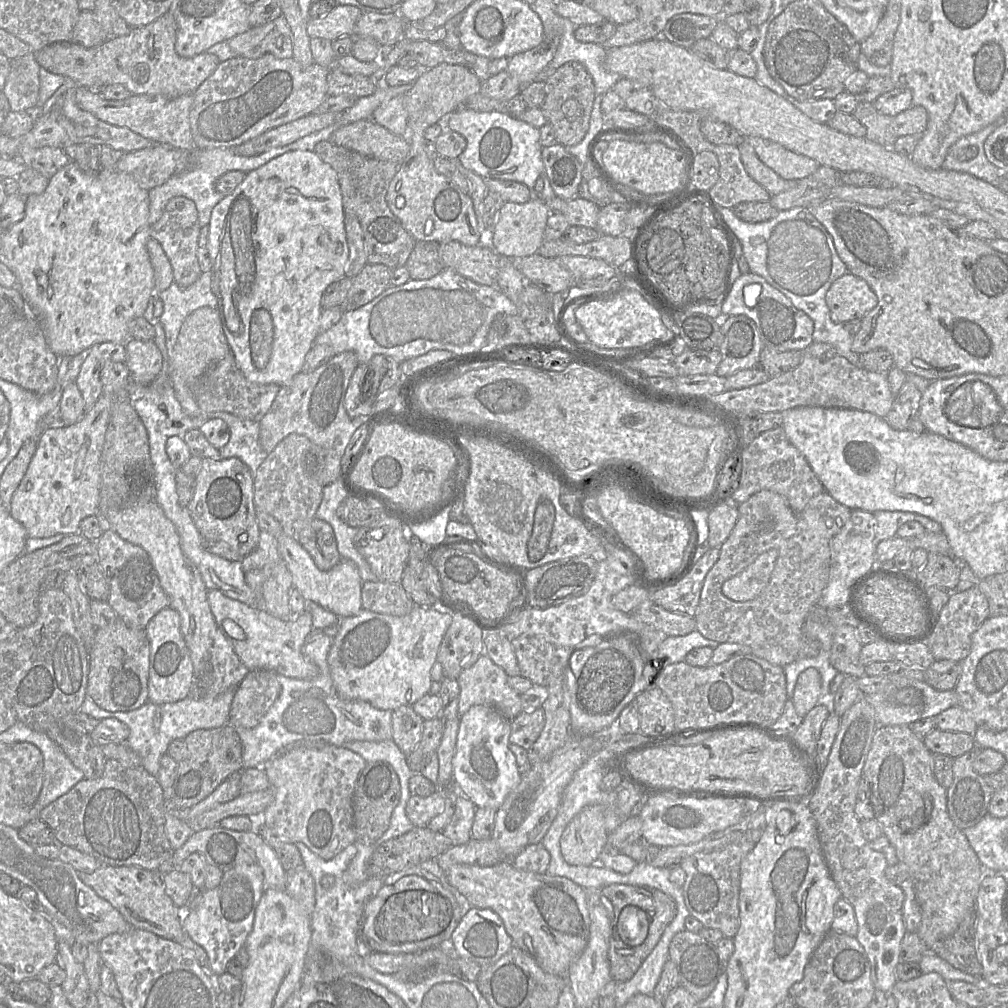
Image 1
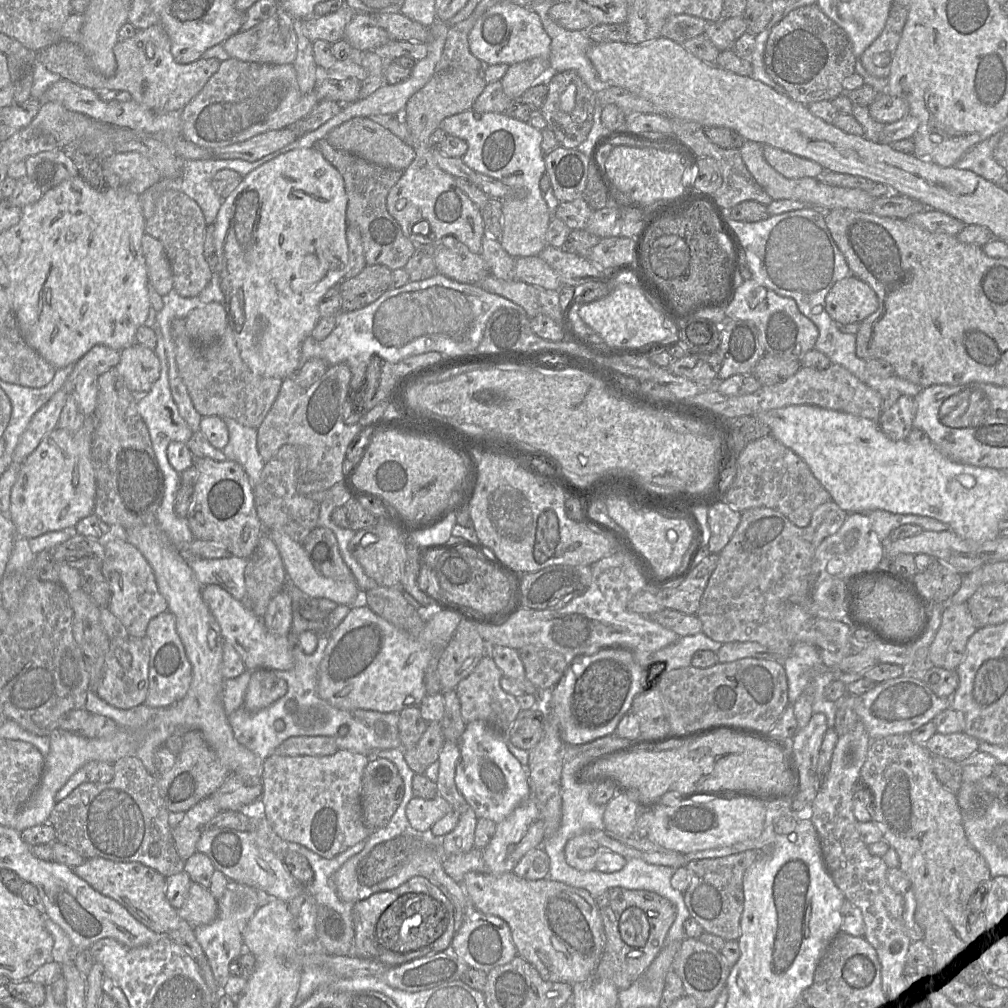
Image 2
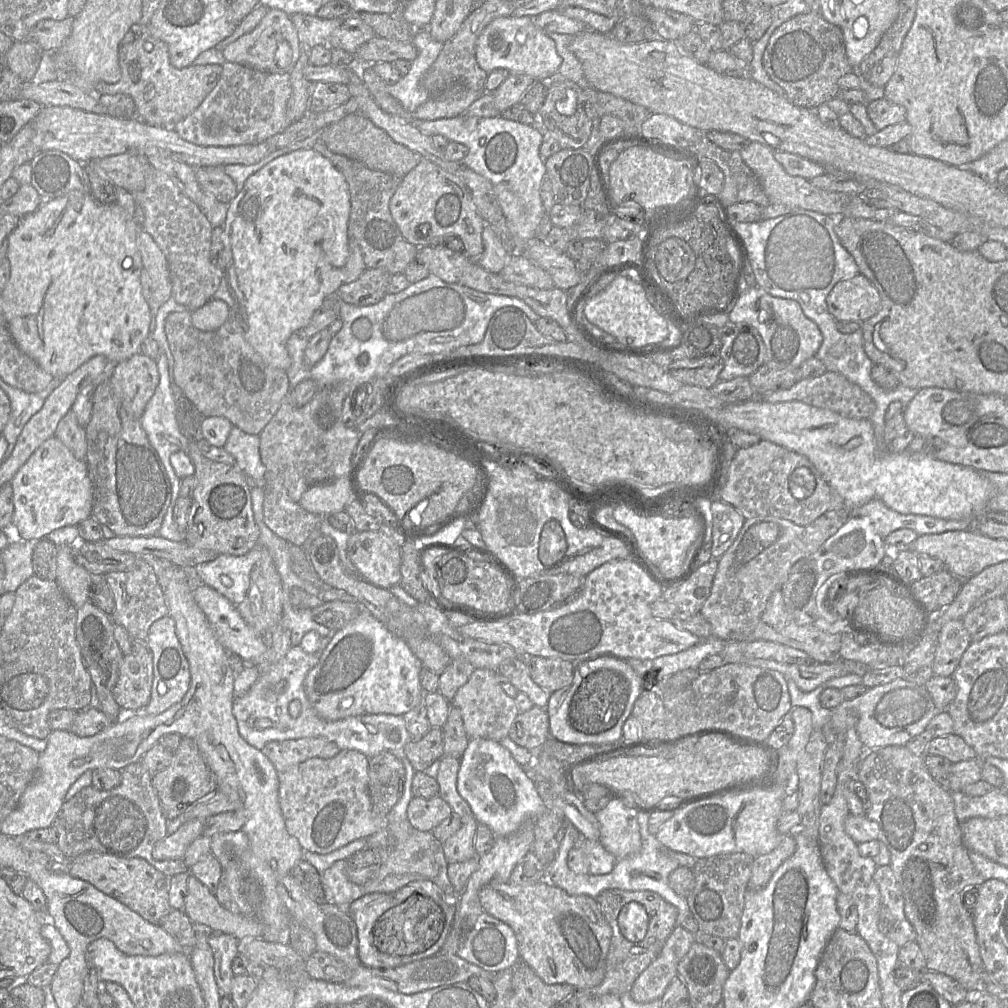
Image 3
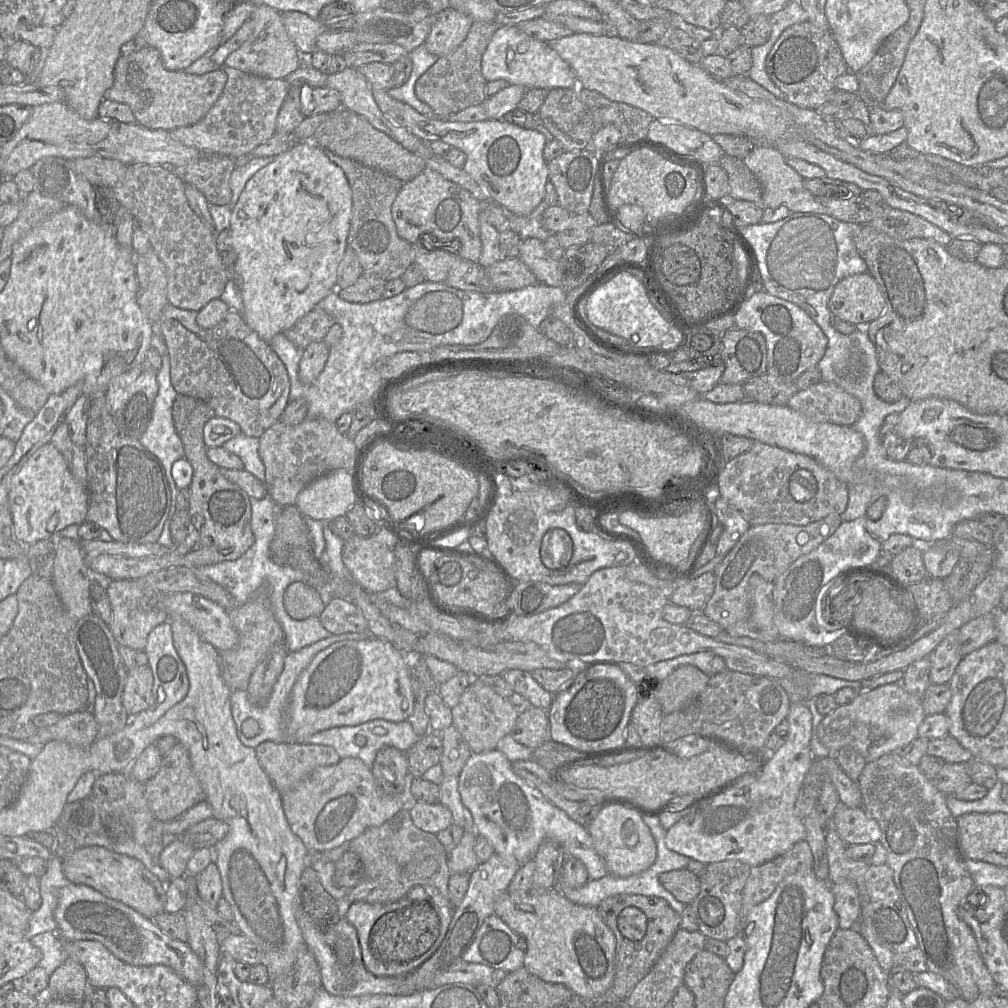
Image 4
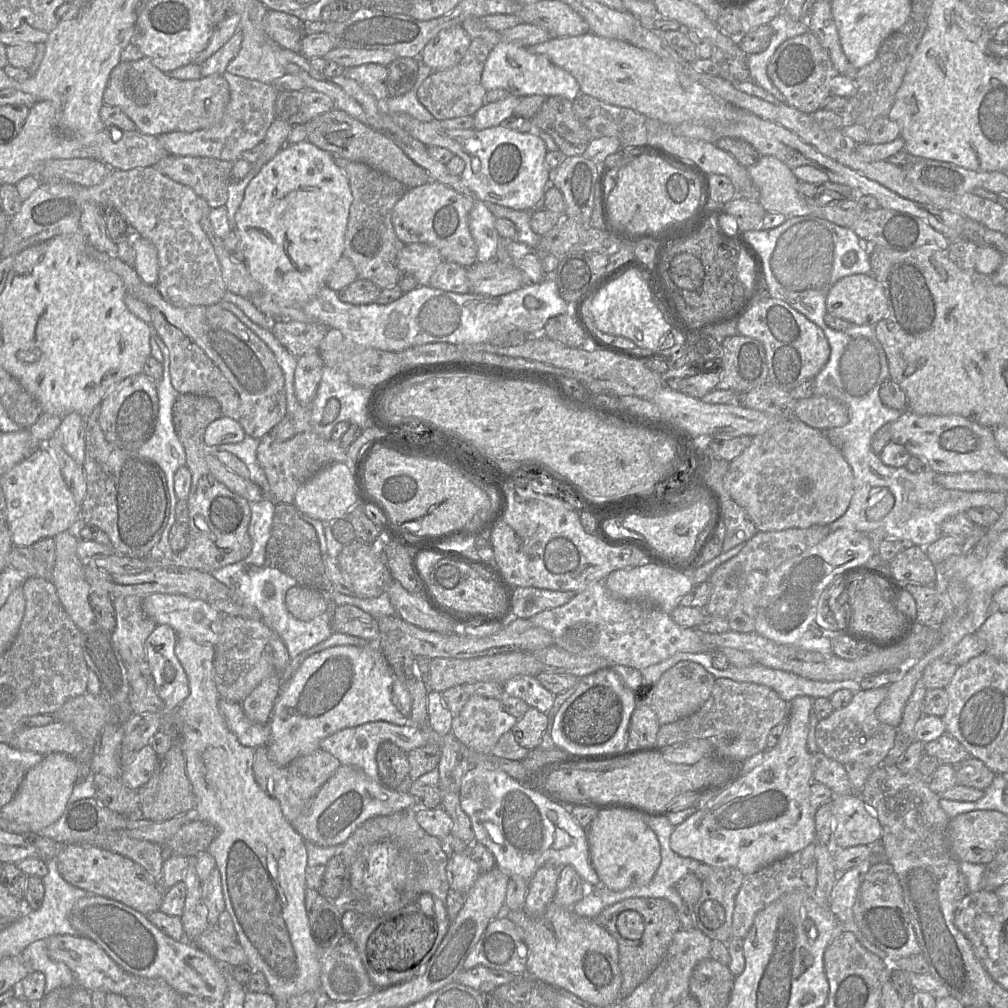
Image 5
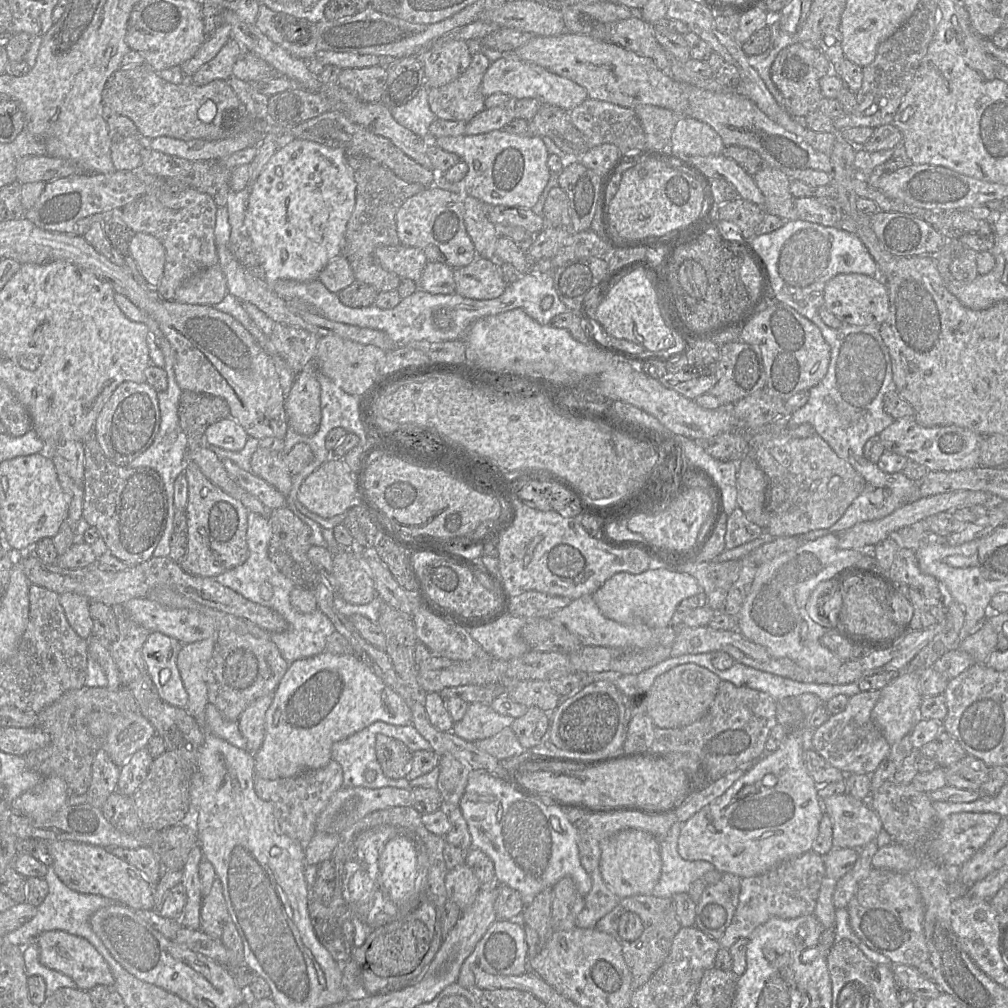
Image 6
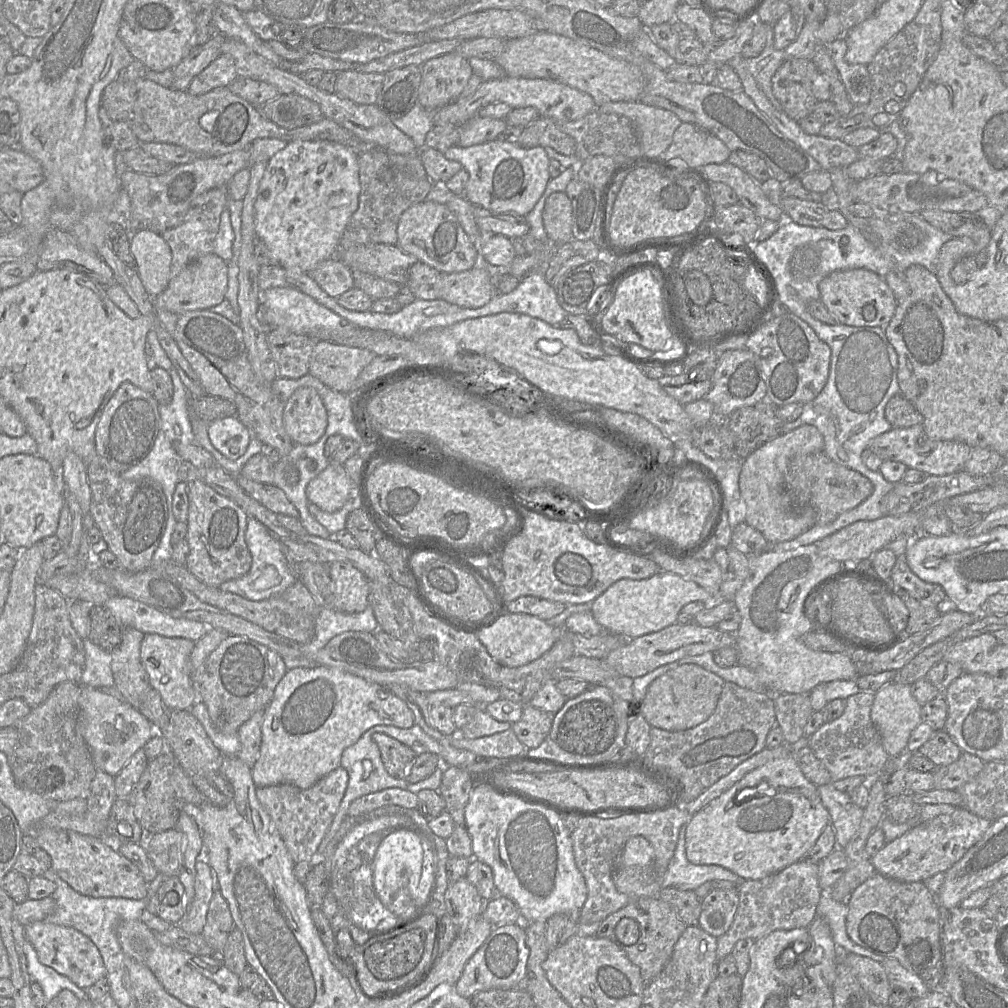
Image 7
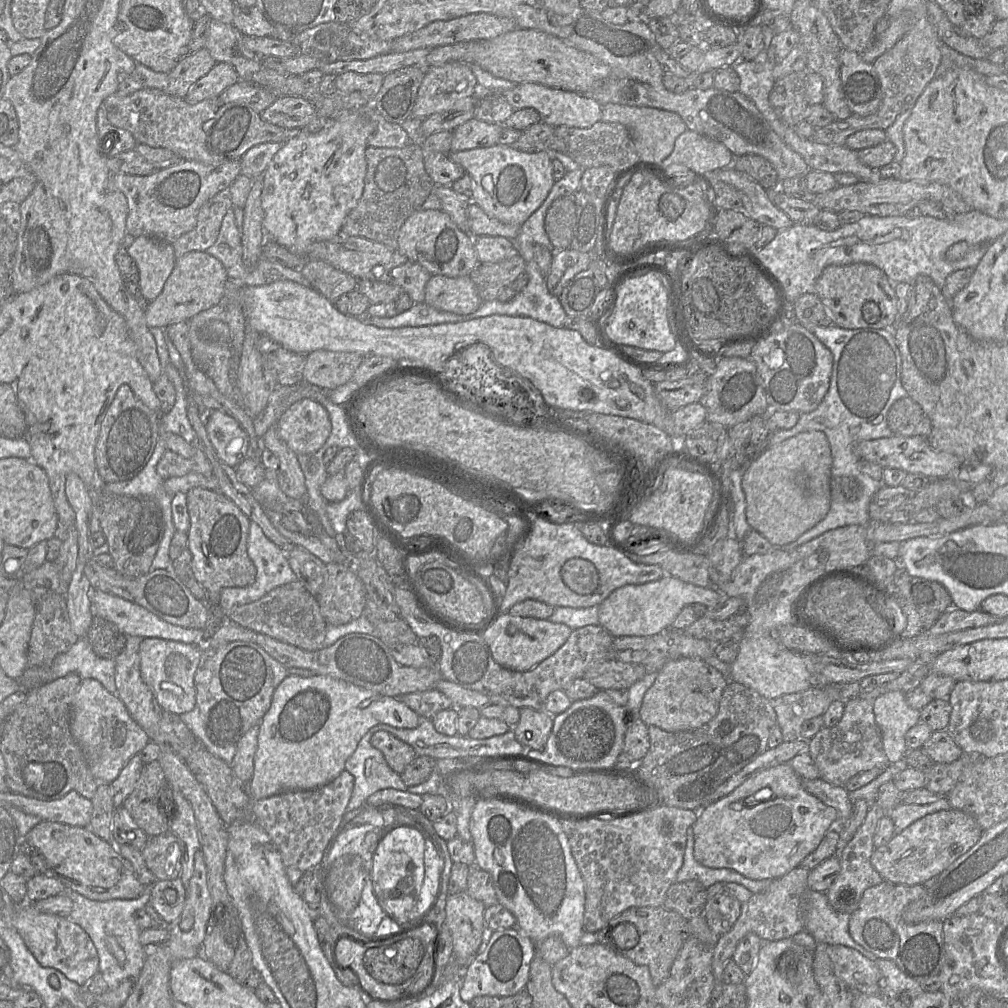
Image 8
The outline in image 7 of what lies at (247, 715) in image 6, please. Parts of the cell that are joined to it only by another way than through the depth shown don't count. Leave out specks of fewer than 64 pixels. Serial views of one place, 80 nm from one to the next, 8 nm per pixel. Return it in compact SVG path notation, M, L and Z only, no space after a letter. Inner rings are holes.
M265 710L255 712L252 717L243 723L237 735L241 743L241 749L237 757L249 767L253 767L256 763L262 742L262 722Z

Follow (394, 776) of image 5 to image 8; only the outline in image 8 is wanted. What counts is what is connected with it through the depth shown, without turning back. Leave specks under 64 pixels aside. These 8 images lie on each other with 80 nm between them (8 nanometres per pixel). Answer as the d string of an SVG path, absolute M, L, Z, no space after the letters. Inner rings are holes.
M386 731L376 732L371 738L371 744L382 752L389 767L399 775L417 757L409 744Z

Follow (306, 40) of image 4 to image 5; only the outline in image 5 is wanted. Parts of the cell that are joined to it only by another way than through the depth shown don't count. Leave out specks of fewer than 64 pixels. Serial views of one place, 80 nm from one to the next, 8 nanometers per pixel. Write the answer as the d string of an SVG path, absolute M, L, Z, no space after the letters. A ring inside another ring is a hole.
M268 10L264 17L267 34L281 47L300 53L305 36L300 18L283 11Z

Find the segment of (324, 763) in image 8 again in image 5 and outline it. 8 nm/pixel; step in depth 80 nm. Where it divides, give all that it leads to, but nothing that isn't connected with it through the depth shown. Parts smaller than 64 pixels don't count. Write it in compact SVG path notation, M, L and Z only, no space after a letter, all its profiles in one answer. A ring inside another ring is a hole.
M332 646L309 656L287 682L281 683L269 720L271 734L267 755L275 764L286 766L295 758L320 749L323 739L342 729L374 721L386 721L398 726L408 724L411 710L412 702L408 690L378 647Z

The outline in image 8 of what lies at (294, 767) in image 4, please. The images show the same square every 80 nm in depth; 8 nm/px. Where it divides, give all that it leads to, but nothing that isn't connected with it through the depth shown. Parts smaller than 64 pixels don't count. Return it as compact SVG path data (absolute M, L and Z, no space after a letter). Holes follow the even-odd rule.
M344 770L335 780L314 790L286 791L268 798L252 801L250 816L269 835L280 852L286 867L296 867L302 872L312 868L324 867L326 847L338 830L342 818L347 812L347 806L352 796L355 779Z

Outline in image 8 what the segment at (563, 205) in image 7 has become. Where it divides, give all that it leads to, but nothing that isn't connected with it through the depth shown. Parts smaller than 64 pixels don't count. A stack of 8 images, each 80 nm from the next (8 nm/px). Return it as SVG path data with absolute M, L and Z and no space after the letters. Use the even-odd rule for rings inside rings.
M572 196L555 199L546 211L544 227L555 250L569 248L575 223L575 203Z

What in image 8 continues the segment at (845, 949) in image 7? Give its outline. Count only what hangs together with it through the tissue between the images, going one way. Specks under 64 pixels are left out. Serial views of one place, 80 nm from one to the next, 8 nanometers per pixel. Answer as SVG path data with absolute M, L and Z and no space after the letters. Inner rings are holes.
M810 889L803 893L804 928L815 942L844 945L873 962L881 959L853 940L849 934L849 918L848 913L835 911L830 906L825 893Z

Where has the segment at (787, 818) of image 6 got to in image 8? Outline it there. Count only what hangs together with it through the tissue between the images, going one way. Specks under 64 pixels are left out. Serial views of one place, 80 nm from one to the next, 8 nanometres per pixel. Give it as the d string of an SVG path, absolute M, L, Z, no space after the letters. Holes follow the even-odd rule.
M789 763L780 764L754 774L730 794L700 810L691 826L694 858L706 867L729 868L752 880L774 880L800 866L802 860L819 846L827 831L836 826L836 820L836 810L809 794L802 786L802 778ZM766 788L771 789L771 798L757 803L754 795Z

